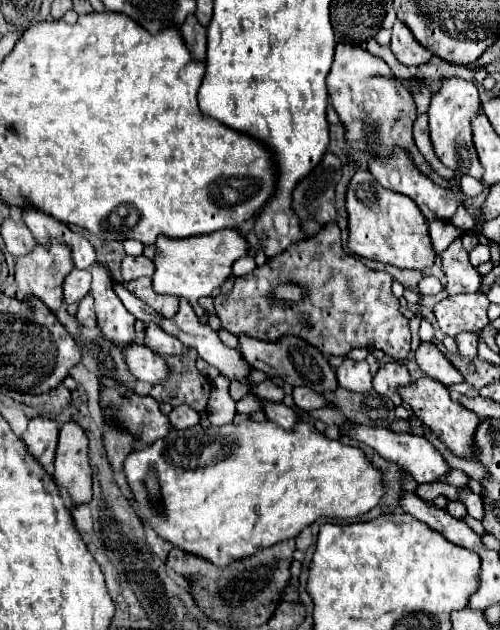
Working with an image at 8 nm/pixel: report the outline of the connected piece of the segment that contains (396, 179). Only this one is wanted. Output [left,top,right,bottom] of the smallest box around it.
[368,150,484,220]

